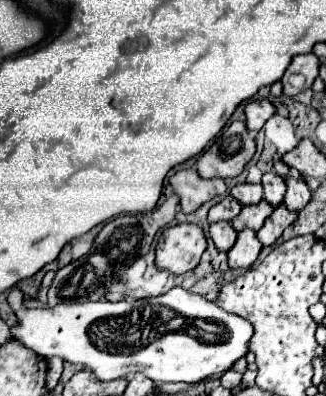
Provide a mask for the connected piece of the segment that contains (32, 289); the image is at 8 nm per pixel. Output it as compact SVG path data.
M47 266L47 268L43 268L43 270L39 270L35 276L27 278L27 280L21 280L21 282L17 284L17 288L21 288L25 296L29 296L29 298L35 298L35 296L37 296L37 288L39 288L39 282L41 282L41 278L45 276L45 272L47 272L49 268L51 268L51 266Z

